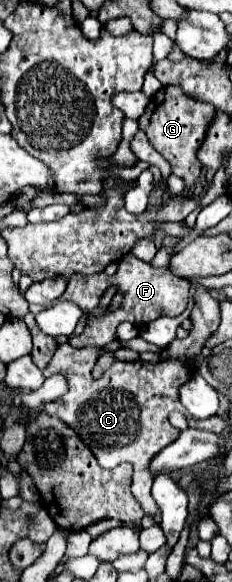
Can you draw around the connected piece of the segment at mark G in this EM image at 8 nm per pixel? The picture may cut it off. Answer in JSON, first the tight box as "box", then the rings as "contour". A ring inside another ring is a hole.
{"box":[139,87,215,193],"contour":[[[161,87],[149,101],[145,113],[139,117],[139,129],[145,131],[149,143],[169,161],[171,171],[187,183],[187,189],[183,193],[189,193],[189,187],[197,181],[201,173],[201,163],[197,159],[197,151],[201,143],[205,141],[207,129],[215,117],[213,105],[205,105],[199,101],[193,101],[177,87]]]}

